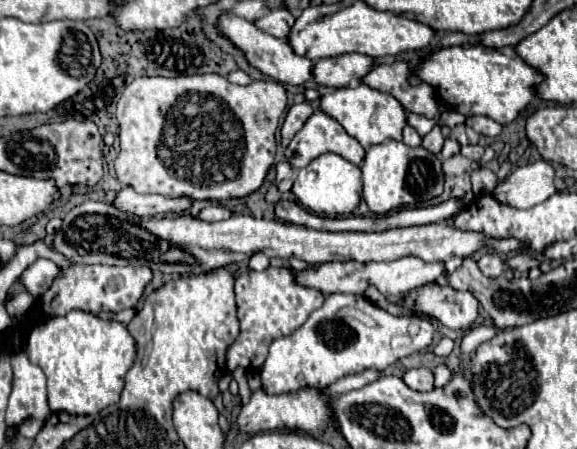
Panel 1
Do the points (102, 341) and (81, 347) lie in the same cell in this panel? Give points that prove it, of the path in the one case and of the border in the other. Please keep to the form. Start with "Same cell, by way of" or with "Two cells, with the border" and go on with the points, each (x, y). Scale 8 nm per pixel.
Same cell, by way of (90, 341)

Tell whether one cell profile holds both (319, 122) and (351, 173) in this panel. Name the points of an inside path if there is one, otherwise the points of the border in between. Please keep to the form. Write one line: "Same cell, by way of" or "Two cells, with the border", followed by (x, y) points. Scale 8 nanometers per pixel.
Two cells, with the border (296, 171), (308, 166), (315, 158), (327, 152), (334, 152), (339, 154), (339, 156), (343, 156), (345, 160), (360, 165)

